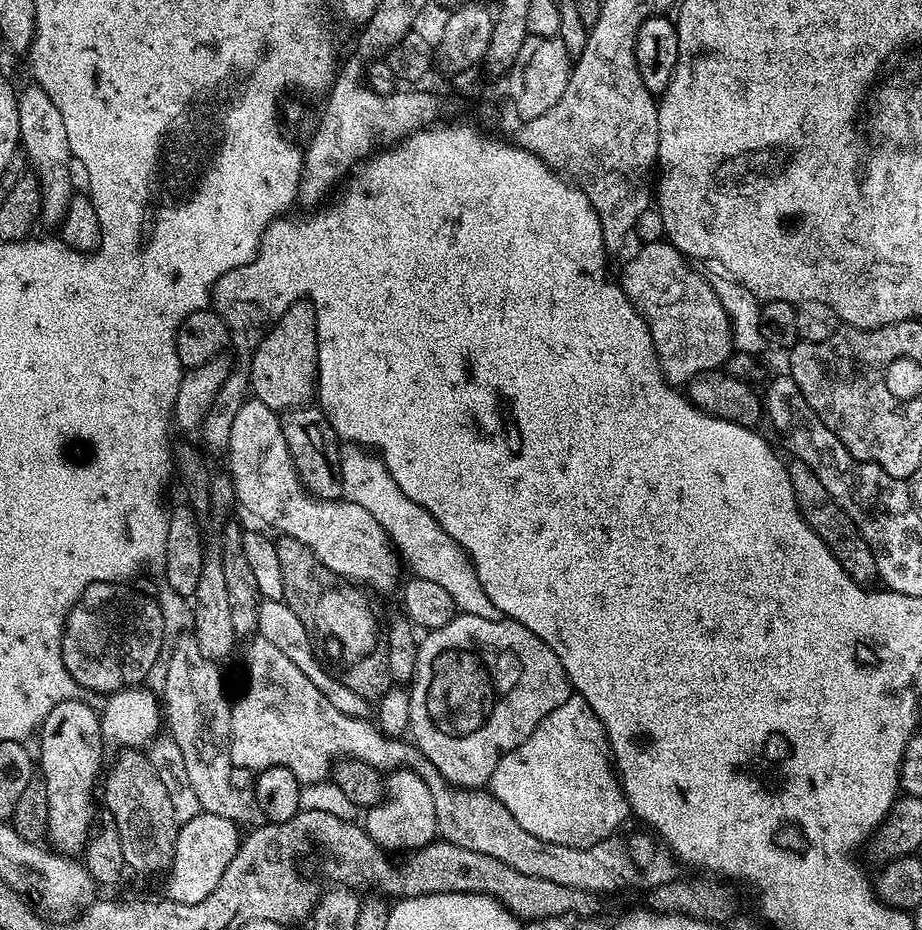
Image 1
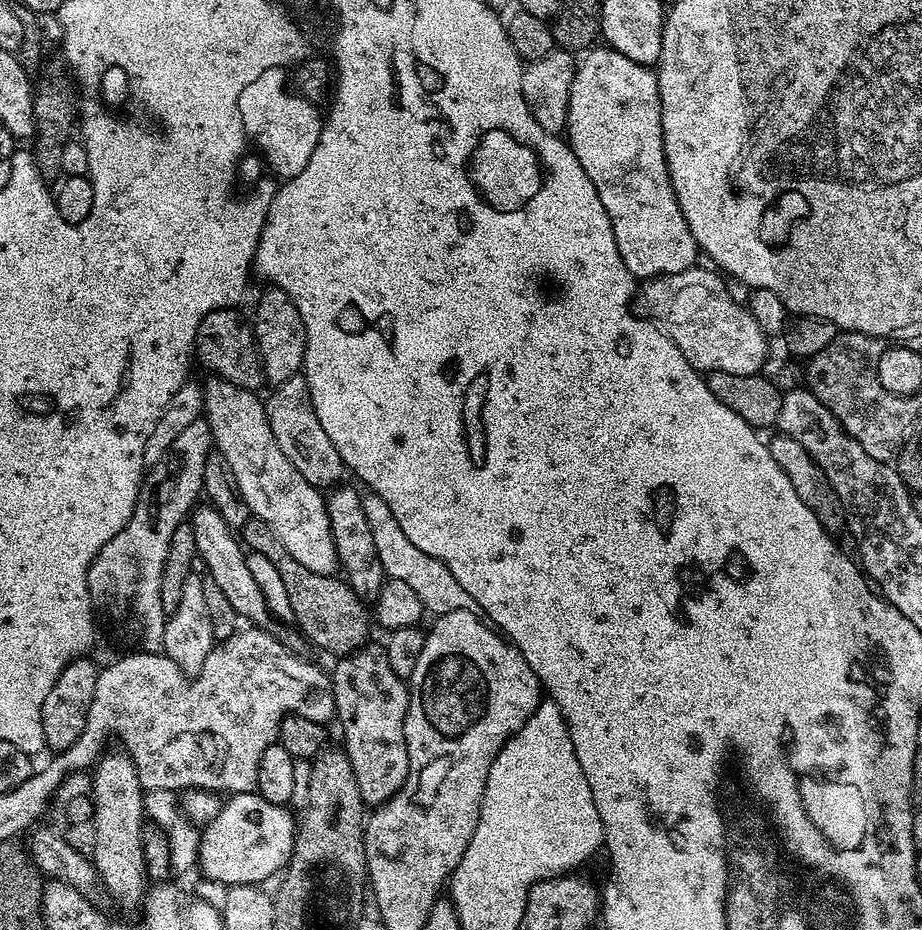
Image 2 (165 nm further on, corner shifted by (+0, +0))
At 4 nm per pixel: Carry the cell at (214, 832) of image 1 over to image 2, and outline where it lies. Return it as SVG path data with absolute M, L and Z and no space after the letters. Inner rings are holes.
M255 791L237 792L227 797L228 805L221 807L211 821L203 825L200 832L200 856L198 859L199 871L204 871L208 880L213 880L221 886L236 884L263 885L276 871L287 865L292 858L292 846L296 843L297 821L293 813L283 804L266 802Z

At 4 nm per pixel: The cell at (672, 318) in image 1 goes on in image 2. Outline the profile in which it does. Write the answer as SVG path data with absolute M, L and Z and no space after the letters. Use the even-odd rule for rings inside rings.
M693 266L678 274L657 276L643 281L634 296L635 311L645 318L651 318L656 327L674 342L674 346L682 350L686 362L693 364L697 372L701 374L725 372L743 376L757 375L770 355L769 337L765 336L758 322L754 322L747 307L739 299L731 296L725 277L711 267L708 267L709 269L700 267Z

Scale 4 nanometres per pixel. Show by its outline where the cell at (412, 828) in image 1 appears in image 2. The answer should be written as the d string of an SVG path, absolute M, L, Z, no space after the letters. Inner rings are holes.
M365 646L339 657L335 661L336 669L331 669L330 683L332 697L336 703L335 719L340 720L340 728L344 731L342 748L350 758L350 766L354 770L358 790L362 794L365 805L379 806L391 800L403 788L408 777L408 755L404 733L404 719L408 709L408 684L394 674L394 670L390 670L390 662L384 657L383 651L379 647L372 647Z

